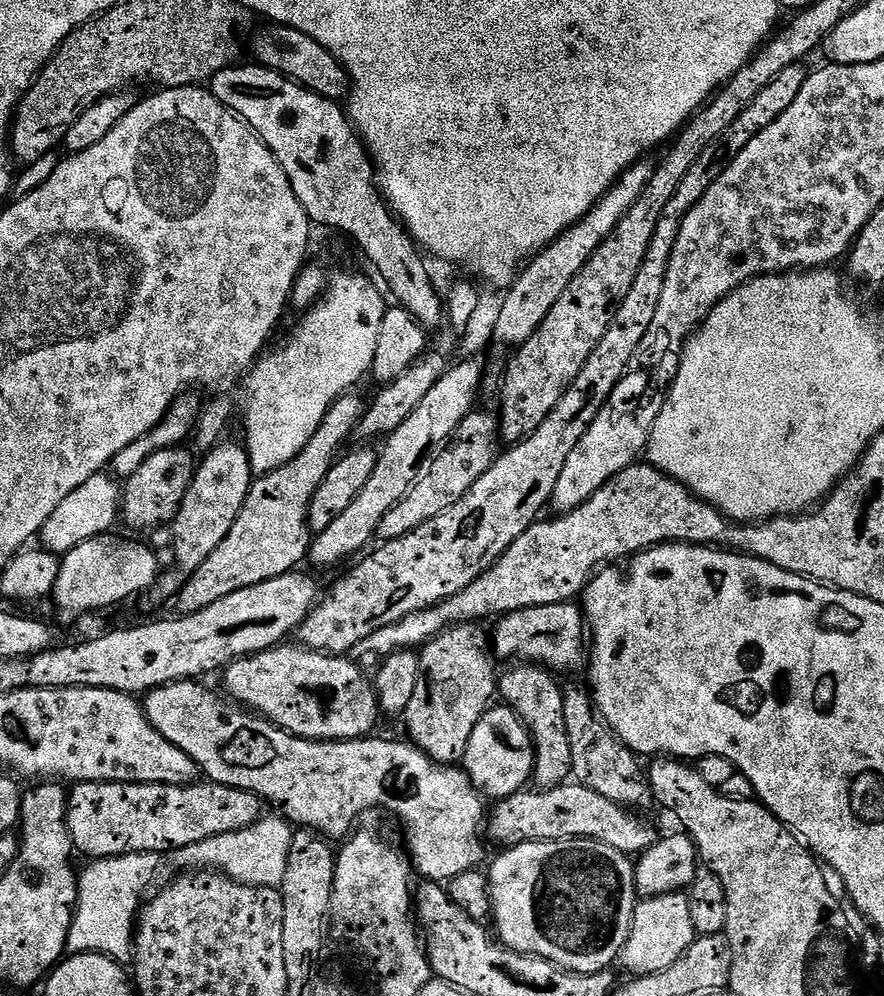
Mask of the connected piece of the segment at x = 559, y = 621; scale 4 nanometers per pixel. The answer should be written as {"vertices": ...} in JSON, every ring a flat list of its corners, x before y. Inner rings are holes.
{"vertices":[[576,602,567,604,551,604,550,606,530,606,503,613,495,621,496,629,490,632,490,648,497,657,511,661,515,658,520,662,539,664,549,670,556,668,572,668,580,660,580,655,586,652,586,621,581,605]]}

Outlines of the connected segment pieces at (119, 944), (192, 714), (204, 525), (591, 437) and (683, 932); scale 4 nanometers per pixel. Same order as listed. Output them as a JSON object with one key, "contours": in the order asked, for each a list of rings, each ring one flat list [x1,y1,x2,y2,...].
{"contours":[[[135,852,129,856,107,856,104,860,93,859,89,863,92,865,85,872,81,871,78,876,80,897,76,903,76,914,72,917,67,951,72,954,101,952,103,956,111,956,117,964,127,965,133,959,134,925,145,899,144,891,151,886,152,879,160,868,160,860,159,855,142,852]],[[195,679,176,680,173,684,165,684,163,688,154,688,143,697,142,707,144,713,148,716,148,721,154,726,154,730,158,730,158,734,162,734,162,738,166,738,166,742,174,742,174,746,178,746,178,750,190,754,190,758,196,763,197,769,203,775,205,772,208,775,205,777,211,783,230,786,243,792,252,792,255,796,259,796,265,805,273,804,277,808,273,809,283,819,300,828,311,828,312,831,320,833,325,838,333,838,332,836,347,837,353,831,352,823,363,812,372,812,375,808,381,808,382,811,389,812,392,816,397,816,404,823,404,836,408,839,406,851,415,871,419,875,421,872,424,875,423,879,428,882,450,882,456,876,479,869,483,865,480,863,484,860,485,841,482,839,482,829,486,824,486,800,485,797,480,795,478,789,472,785,468,773,464,771,463,767,449,766,440,764,436,760,431,760,422,749,411,742,405,742,403,739,401,739,402,741,376,740,377,738,365,738,362,740,303,740,301,736,292,736,288,732,283,732,275,724,271,724,270,721,253,714,251,711,236,710,240,712,228,712,227,706,218,697,212,696,210,689,203,688,200,684,203,683,197,682]],[[220,442,207,453,204,461,192,473,192,484,186,490,186,498,182,498,182,506,178,506,178,514,171,522,172,552,176,555,176,569,173,572,161,571,156,583,150,589,152,600,156,604,175,601,180,587,188,577,214,550,226,534,230,534,230,526,238,518,242,510,242,502,246,502,246,494,252,489,254,473,248,457,247,447,240,444,224,444]],[[656,402,645,403,635,414,630,415,620,415,609,408,600,411,562,466,562,473,558,476,550,501,553,509,556,508,555,511,562,514,576,509,582,502,588,501,614,474,635,463,647,449,650,430,659,413,660,404]],[[683,891,649,896,637,903,630,938,626,938,626,946,620,951,619,963,624,964,633,977,658,974,658,970,674,966,674,962,690,950,696,937,694,921,690,918,690,902]]]}

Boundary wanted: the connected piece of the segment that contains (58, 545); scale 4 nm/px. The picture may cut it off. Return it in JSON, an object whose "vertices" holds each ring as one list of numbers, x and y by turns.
{"vertices":[[99,474,82,482,82,486,78,486,72,494,62,498,54,514,46,518,38,537,44,551,63,554,74,550,74,546,82,546,82,542,111,533,108,531,111,530,112,523,118,520,121,495,121,485,111,475]]}

